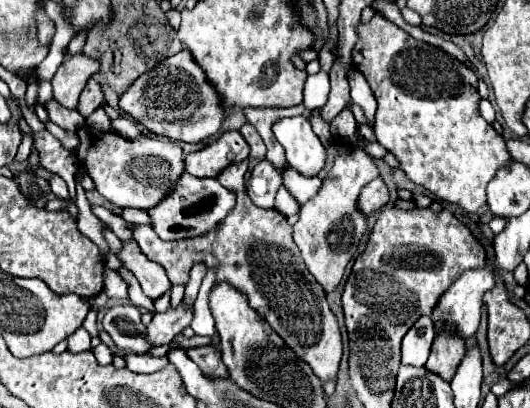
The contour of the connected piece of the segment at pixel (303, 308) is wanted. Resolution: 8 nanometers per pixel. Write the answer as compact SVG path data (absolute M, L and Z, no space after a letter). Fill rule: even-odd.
M247 161L235 163L235 167L221 171L221 175L217 177L217 181L225 189L229 189L237 195L235 207L221 221L217 233L215 233L215 229L211 229L209 233L191 237L191 239L161 241L161 239L157 239L157 233L149 225L135 225L133 237L139 241L139 247L145 257L149 257L151 261L165 267L167 277L173 285L187 285L189 271L195 263L205 263L207 269L215 269L215 283L229 283L231 287L241 291L249 299L249 307L253 307L271 325L271 329L297 353L299 359L303 359L305 363L309 363L313 367L313 371L317 373L317 377L321 381L337 379L339 361L343 355L343 343L341 343L341 331L339 331L337 319L327 305L325 291L321 289L319 283L315 283L313 275L309 275L309 271L301 259L301 253L297 251L297 245L293 243L291 225L287 223L287 217L281 215L279 211L273 211L273 209L269 211L269 209L261 209L261 207L253 205L253 201L245 193L245 173L247 173Z

